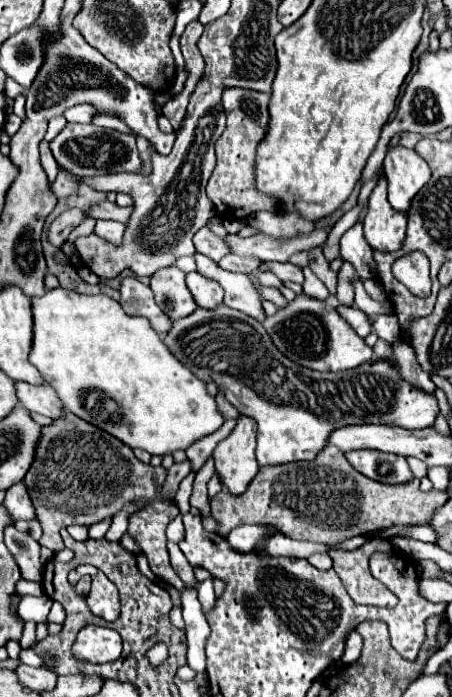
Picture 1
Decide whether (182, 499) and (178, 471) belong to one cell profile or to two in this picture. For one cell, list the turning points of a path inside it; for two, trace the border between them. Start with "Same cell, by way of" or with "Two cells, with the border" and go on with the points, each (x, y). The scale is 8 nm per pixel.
Two cells, with the border (174, 500), (181, 481), (191, 471)

